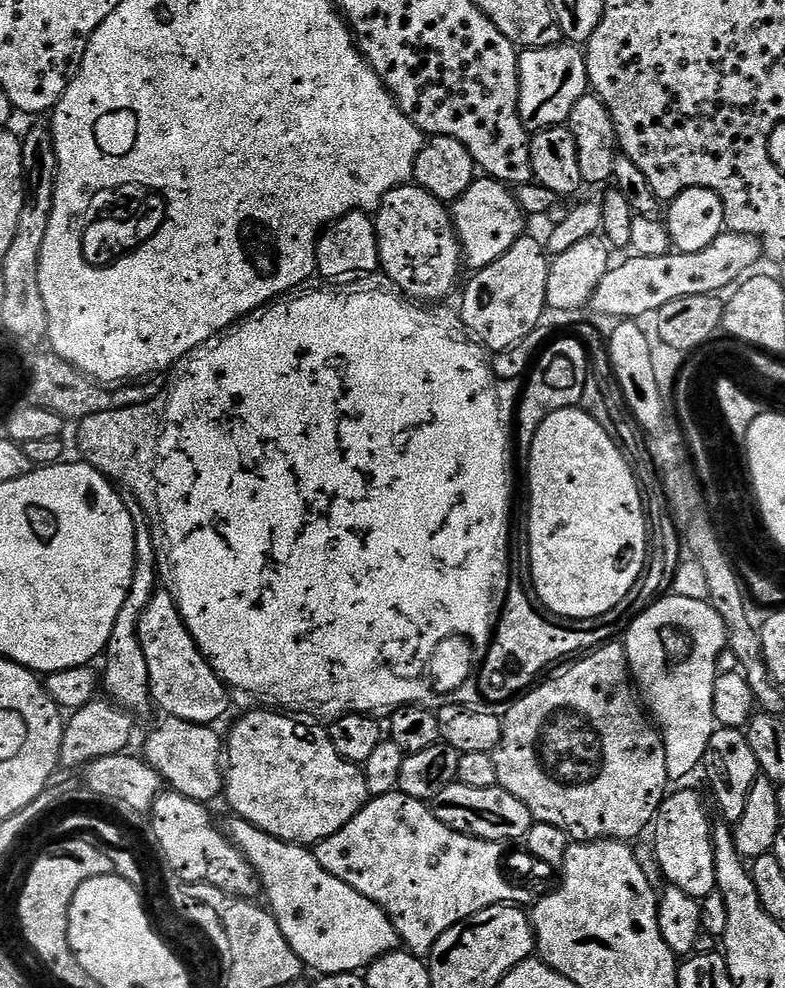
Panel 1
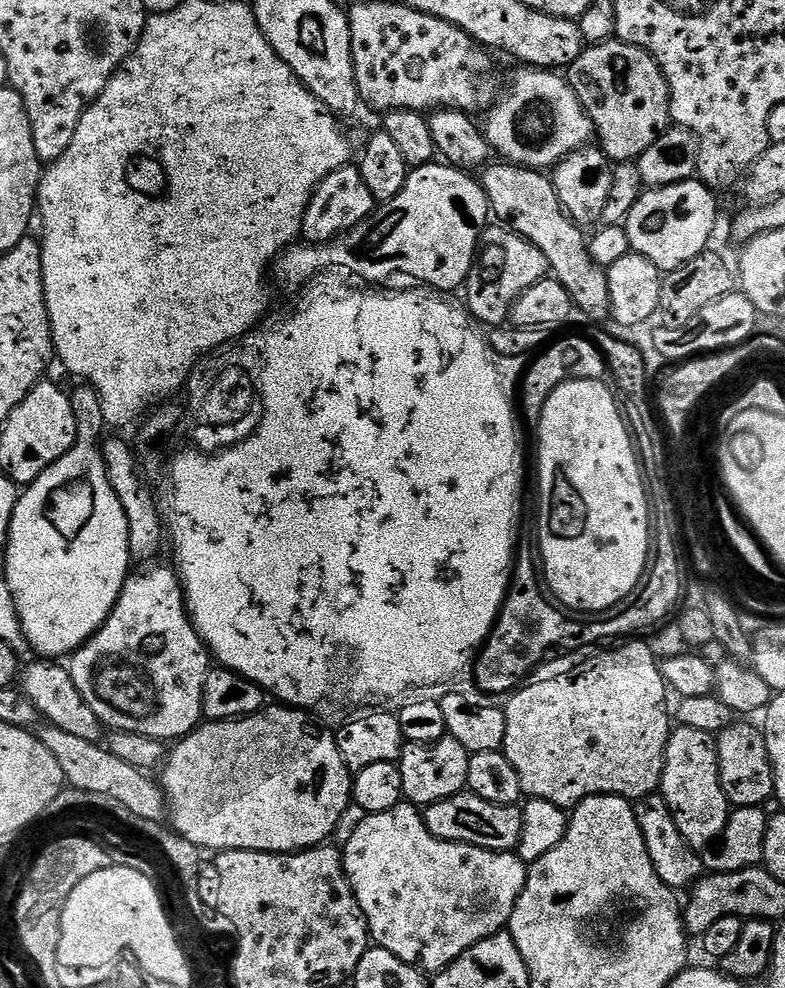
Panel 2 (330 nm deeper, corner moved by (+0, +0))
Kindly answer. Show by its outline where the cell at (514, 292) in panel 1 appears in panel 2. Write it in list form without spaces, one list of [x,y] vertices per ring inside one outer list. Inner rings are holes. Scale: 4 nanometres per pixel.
[[[485,227],[484,231],[480,233],[480,246],[476,250],[476,261],[472,264],[466,281],[466,293],[468,292],[466,307],[473,321],[481,320],[482,323],[488,324],[487,326],[504,326],[509,323],[514,302],[518,302],[518,298],[522,298],[522,294],[526,294],[526,290],[530,290],[530,286],[534,286],[534,282],[545,279],[549,275],[550,269],[546,262],[546,254],[542,254],[542,250],[538,250],[538,246],[534,246],[526,238],[522,238],[512,231],[511,227],[492,227]]]

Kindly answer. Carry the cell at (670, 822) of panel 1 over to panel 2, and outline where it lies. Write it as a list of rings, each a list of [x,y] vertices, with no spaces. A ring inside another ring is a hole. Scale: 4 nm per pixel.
[[[677,727],[668,738],[658,792],[670,806],[674,823],[691,848],[703,850],[714,843],[730,815],[730,805],[718,774],[716,736],[705,734],[703,730]]]

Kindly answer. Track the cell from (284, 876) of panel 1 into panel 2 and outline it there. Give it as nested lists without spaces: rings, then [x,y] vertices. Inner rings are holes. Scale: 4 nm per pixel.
[[[44,726],[39,729],[38,739],[42,746],[46,746],[46,750],[50,750],[50,754],[54,754],[54,762],[62,766],[62,774],[71,787],[86,790],[86,794],[102,794],[118,802],[118,806],[126,806],[126,810],[130,810],[130,814],[135,814],[137,818],[146,818],[146,822],[158,824],[165,819],[163,787],[157,781],[155,784],[149,773],[134,766],[126,766],[126,762],[114,758],[114,754],[110,754],[107,747],[74,738],[74,734],[66,734],[66,730]]]

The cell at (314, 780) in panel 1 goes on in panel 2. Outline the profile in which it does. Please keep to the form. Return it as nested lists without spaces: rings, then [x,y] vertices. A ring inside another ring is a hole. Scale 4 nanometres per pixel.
[[[271,706],[254,713],[253,716],[241,716],[238,720],[218,720],[201,723],[190,735],[183,737],[175,745],[176,748],[167,753],[162,765],[164,780],[162,787],[166,801],[166,812],[172,821],[171,827],[182,838],[194,842],[202,850],[213,848],[213,853],[221,852],[302,852],[306,848],[319,848],[332,836],[332,831],[340,824],[348,804],[353,803],[353,773],[348,771],[346,762],[342,762],[342,754],[336,745],[335,735],[328,728],[321,726],[309,713],[291,706]]]

